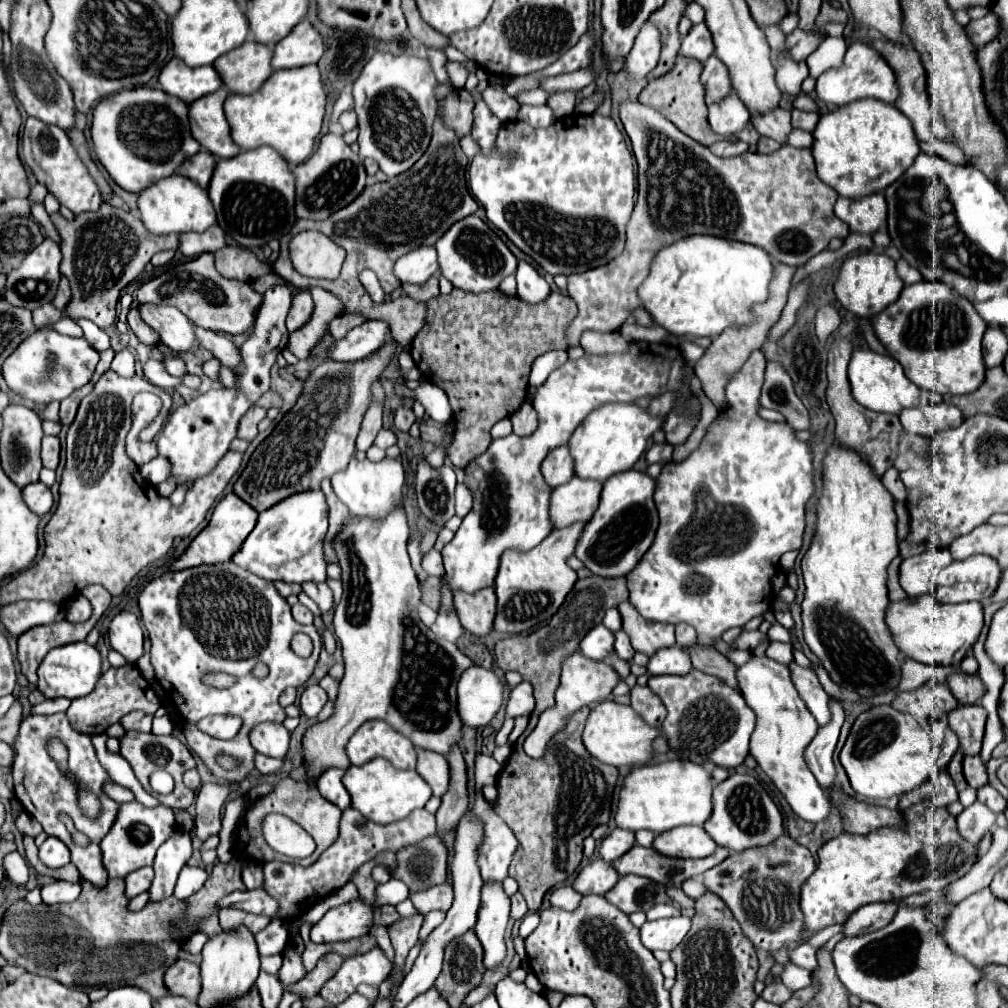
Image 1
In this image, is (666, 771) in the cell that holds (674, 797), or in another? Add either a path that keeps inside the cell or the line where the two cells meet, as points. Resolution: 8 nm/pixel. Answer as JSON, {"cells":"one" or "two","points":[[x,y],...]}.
{"cells":"one","points":[[667,785]]}

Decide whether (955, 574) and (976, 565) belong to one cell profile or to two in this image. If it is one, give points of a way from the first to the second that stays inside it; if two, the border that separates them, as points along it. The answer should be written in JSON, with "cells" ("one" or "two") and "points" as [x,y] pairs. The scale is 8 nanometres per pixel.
{"cells":"one","points":[[965,570]]}

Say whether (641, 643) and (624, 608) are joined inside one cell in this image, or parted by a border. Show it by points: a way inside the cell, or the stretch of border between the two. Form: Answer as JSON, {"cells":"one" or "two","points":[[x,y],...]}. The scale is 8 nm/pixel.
{"cells":"one","points":[[634,625]]}

